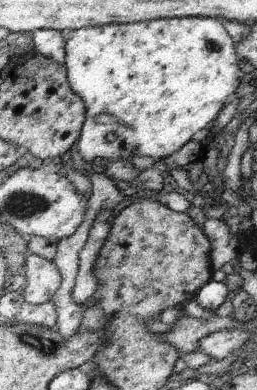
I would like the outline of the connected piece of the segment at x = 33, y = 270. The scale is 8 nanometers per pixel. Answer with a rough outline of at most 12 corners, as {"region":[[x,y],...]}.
{"region":[[27,253],[21,294],[33,305],[50,301],[62,284],[54,261]]}

